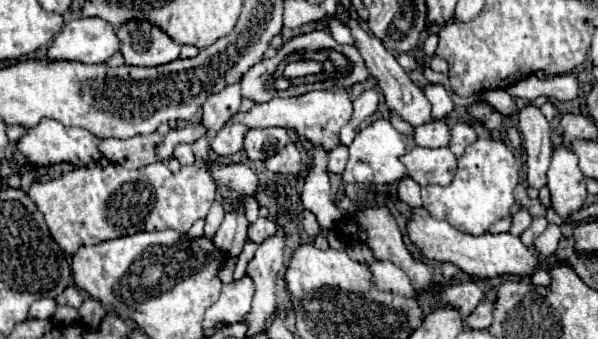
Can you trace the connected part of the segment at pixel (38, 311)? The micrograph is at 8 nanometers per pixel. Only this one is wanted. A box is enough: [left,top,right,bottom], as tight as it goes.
[29,299,55,319]

